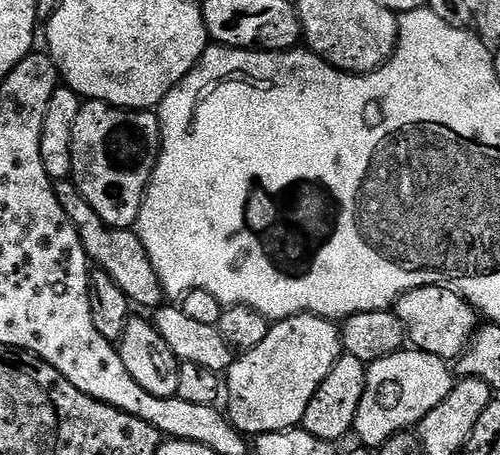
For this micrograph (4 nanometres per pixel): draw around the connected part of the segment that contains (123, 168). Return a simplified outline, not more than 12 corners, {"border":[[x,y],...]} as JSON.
{"border":[[94,101],[71,179],[101,221],[138,224],[160,146],[154,110]]}

